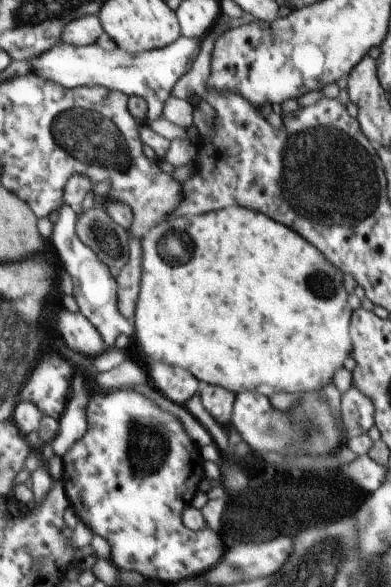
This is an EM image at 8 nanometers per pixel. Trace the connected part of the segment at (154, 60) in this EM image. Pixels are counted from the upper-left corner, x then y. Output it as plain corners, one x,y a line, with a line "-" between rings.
180,36
178,41
167,47
136,54
127,53
120,47
109,51
98,43
87,47
77,47
65,42
43,57
34,59
31,64
34,66
35,73
71,89
98,85
123,92
129,97
140,97
148,105
148,120
153,121
163,117
162,109
165,102
171,96
181,76
187,73
187,66
195,50
200,48
200,42
199,38

